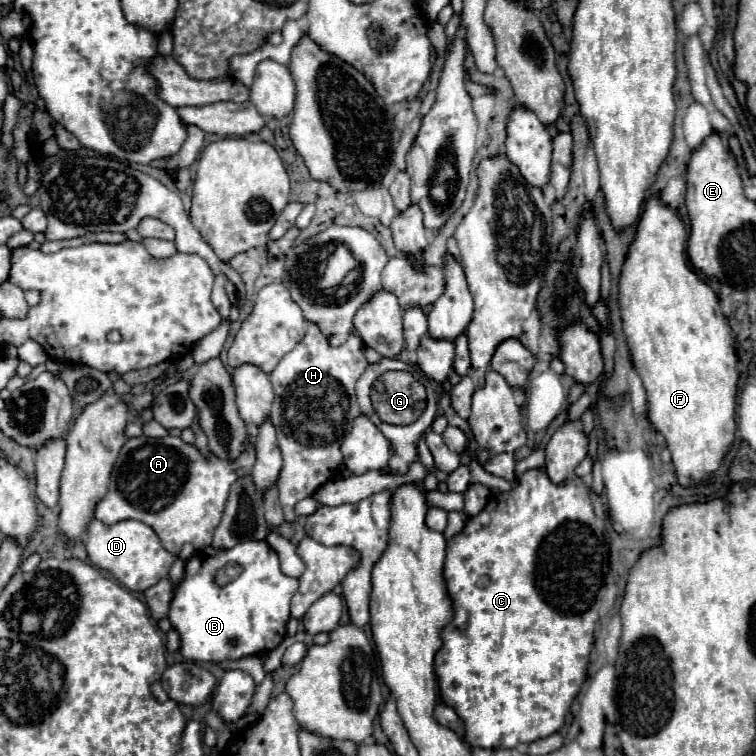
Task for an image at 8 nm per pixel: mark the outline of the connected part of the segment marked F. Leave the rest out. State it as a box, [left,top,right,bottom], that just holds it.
[618,194,738,486]

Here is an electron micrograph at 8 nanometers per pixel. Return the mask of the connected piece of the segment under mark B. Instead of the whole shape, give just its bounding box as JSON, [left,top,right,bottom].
[168,540,298,662]

